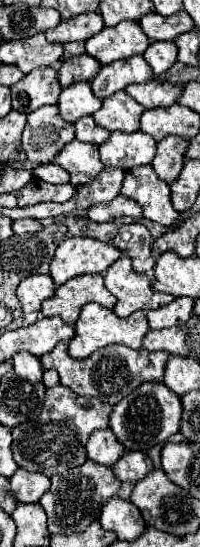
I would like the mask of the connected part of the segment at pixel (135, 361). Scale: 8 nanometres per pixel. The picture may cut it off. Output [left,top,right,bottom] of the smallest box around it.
[42,343,170,405]

